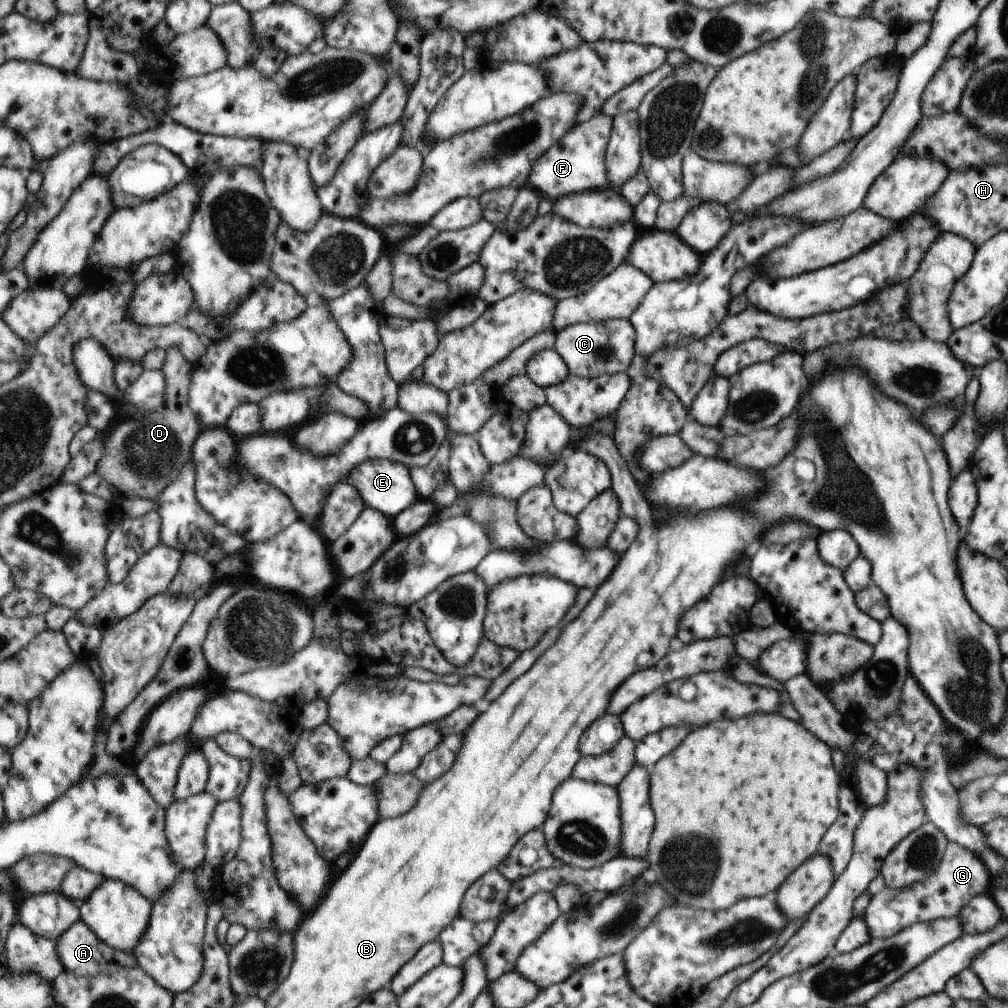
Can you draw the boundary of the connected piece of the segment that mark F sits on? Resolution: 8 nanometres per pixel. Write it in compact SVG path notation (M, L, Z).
M599 113L589 121L577 123L532 166L527 183L541 198L550 201L569 194L610 187L605 158L611 133L612 118L605 114Z

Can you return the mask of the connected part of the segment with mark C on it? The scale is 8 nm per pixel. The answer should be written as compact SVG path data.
M628 319L569 324L554 331L553 347L568 366L568 373L582 378L626 372L635 356L635 328Z

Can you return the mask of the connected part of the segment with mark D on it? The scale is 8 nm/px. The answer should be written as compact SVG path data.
M170 347L162 371L168 386L165 406L145 413L145 418L131 418L123 422L109 438L105 456L97 466L97 474L107 478L123 497L156 500L183 474L183 466L193 460L193 448L202 432L197 416L189 406L189 390L193 379L193 365L180 348Z

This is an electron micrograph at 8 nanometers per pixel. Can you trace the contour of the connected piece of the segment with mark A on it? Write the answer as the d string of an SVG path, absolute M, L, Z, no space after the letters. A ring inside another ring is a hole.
M82 919L76 925L73 925L72 929L65 932L62 937L59 937L58 940L57 952L59 952L59 958L62 958L65 971L70 974L98 976L99 974L115 973L121 967L138 966L137 958L133 952L121 951L108 946L103 940L99 939L99 936Z

